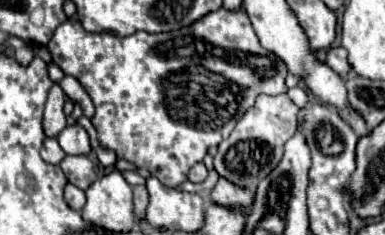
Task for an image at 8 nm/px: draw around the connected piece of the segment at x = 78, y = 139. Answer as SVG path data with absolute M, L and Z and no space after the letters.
M72 124L66 126L60 134L58 134L58 142L62 146L62 150L66 154L88 154L90 152L90 142L88 142L88 134L82 126Z

